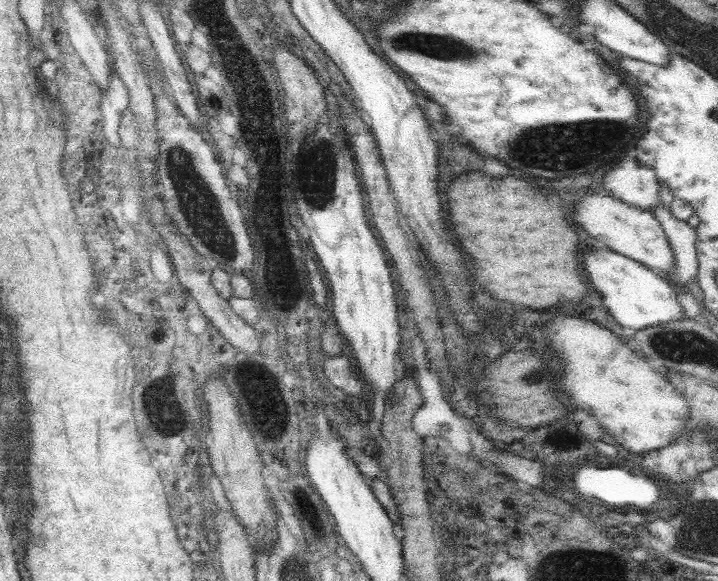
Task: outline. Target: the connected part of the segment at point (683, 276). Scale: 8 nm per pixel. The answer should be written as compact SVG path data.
M659 202L652 211L655 220L667 237L667 242L673 251L674 272L671 280L679 290L686 290L690 279L696 277L697 252L695 252L695 228L687 222L677 220L668 208Z

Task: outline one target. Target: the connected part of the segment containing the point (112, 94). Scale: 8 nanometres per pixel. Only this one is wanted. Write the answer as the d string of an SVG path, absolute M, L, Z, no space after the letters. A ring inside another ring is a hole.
M109 69L107 87L100 98L101 130L107 144L112 148L121 149L118 140L118 127L121 123L121 115L127 107L127 91L121 79L115 75L113 69Z

